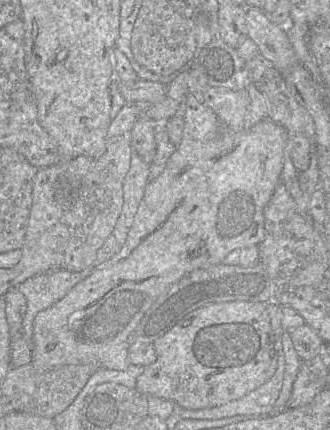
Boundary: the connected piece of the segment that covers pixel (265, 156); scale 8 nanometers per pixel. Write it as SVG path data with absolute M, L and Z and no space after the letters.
M188 93L185 98L182 114L184 117L184 129L181 142L175 147L175 151L168 159L164 170L158 177L148 182L134 216L133 223L120 250L108 260L97 265L89 276L78 282L62 299L36 315L34 320L31 362L37 368L47 370L62 365L92 365L99 369L127 370L130 367L128 361L128 337L135 330L151 305L164 294L170 286L195 269L206 268L220 263L223 264L225 257L233 250L258 245L263 241L265 236L264 208L281 181L283 151L287 140L286 130L278 123L266 118L248 130L236 132L226 126L210 107L197 101L191 93Z

